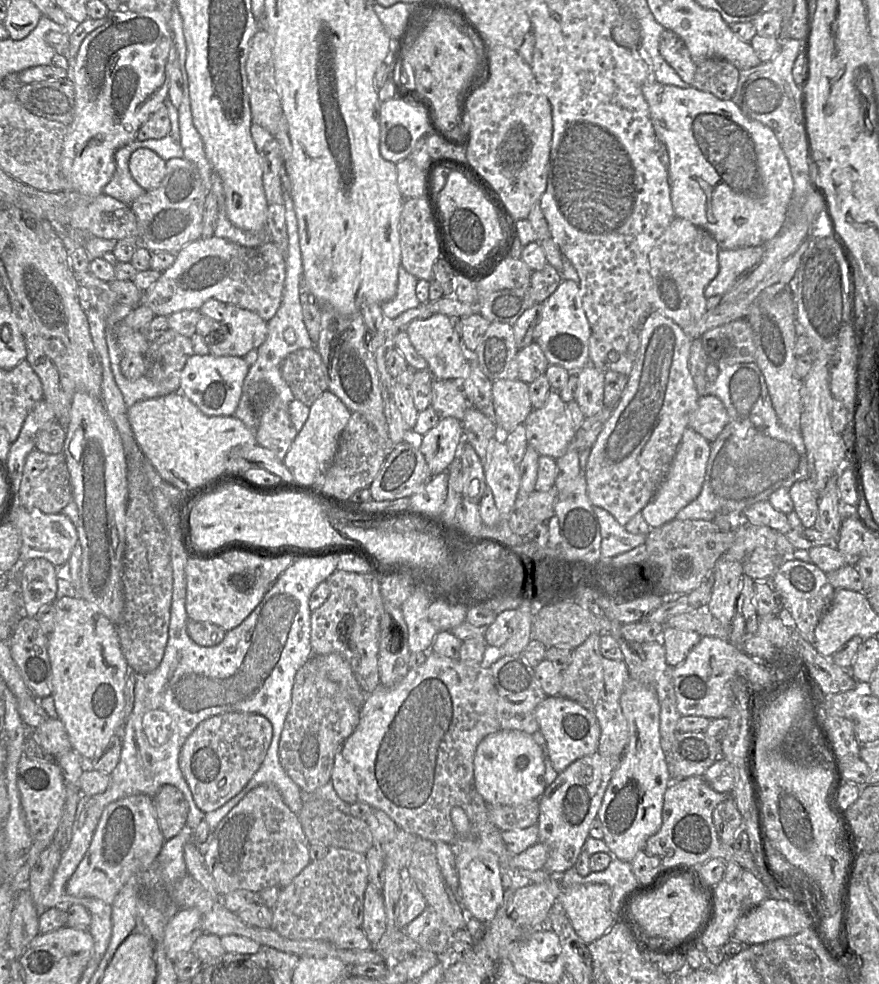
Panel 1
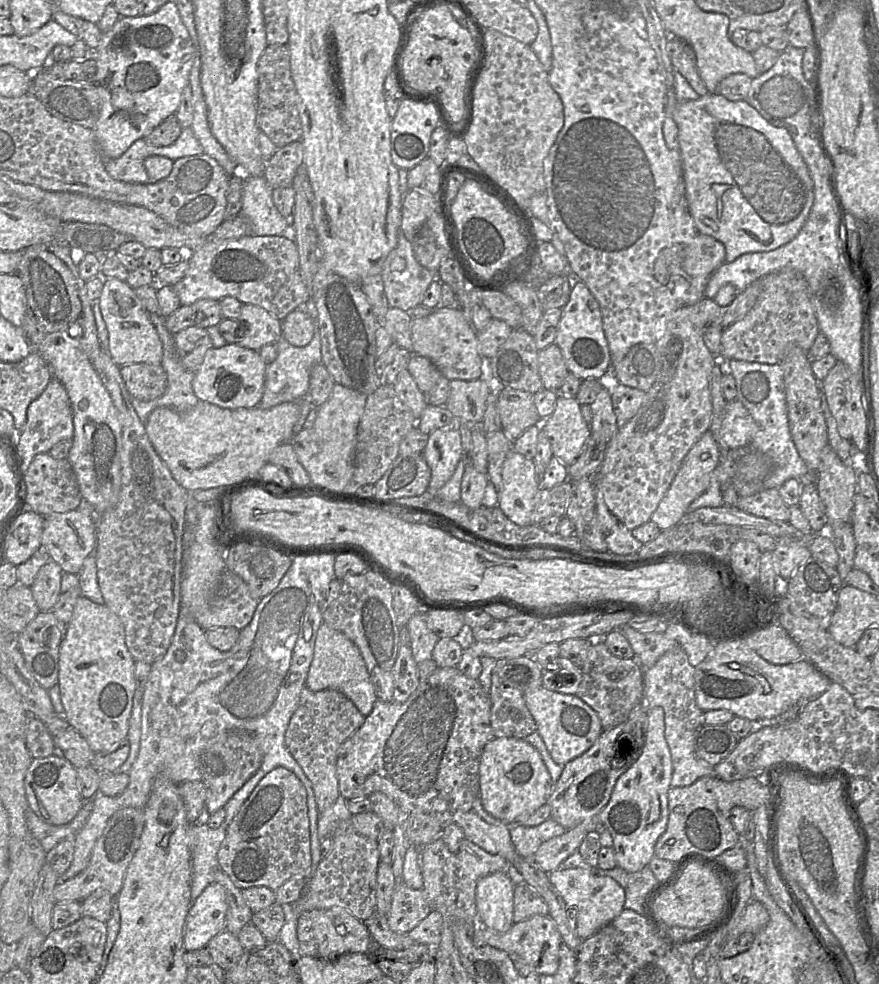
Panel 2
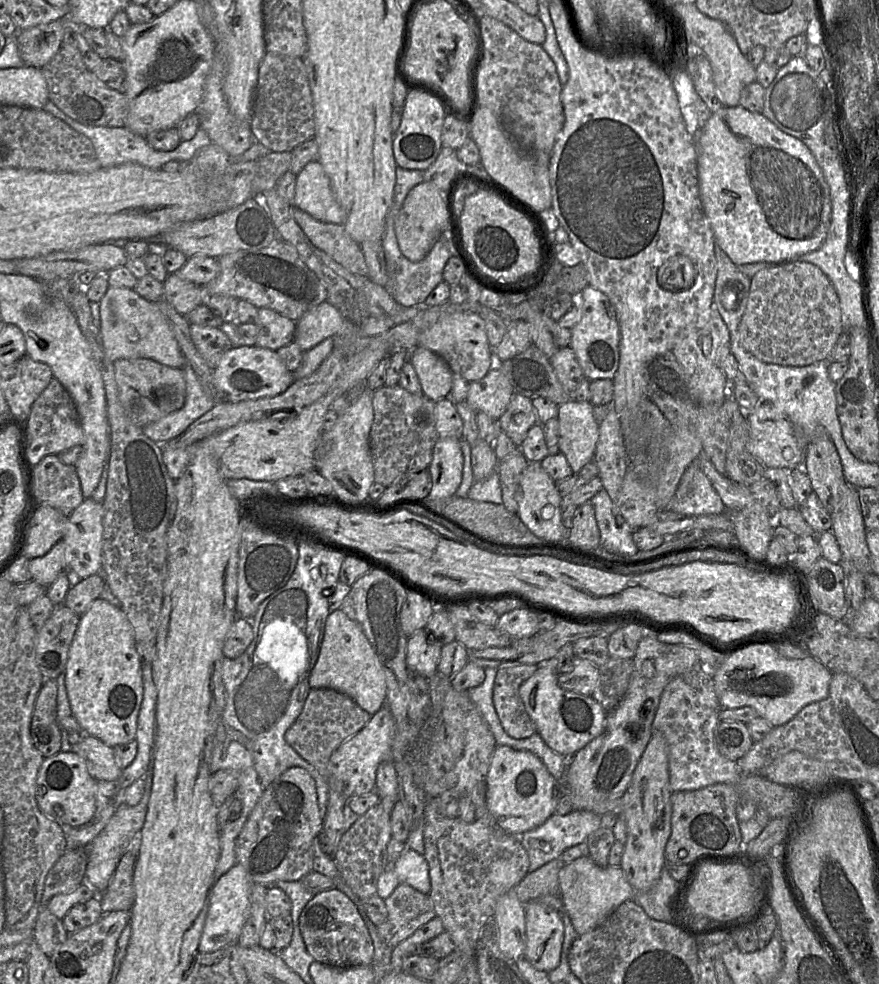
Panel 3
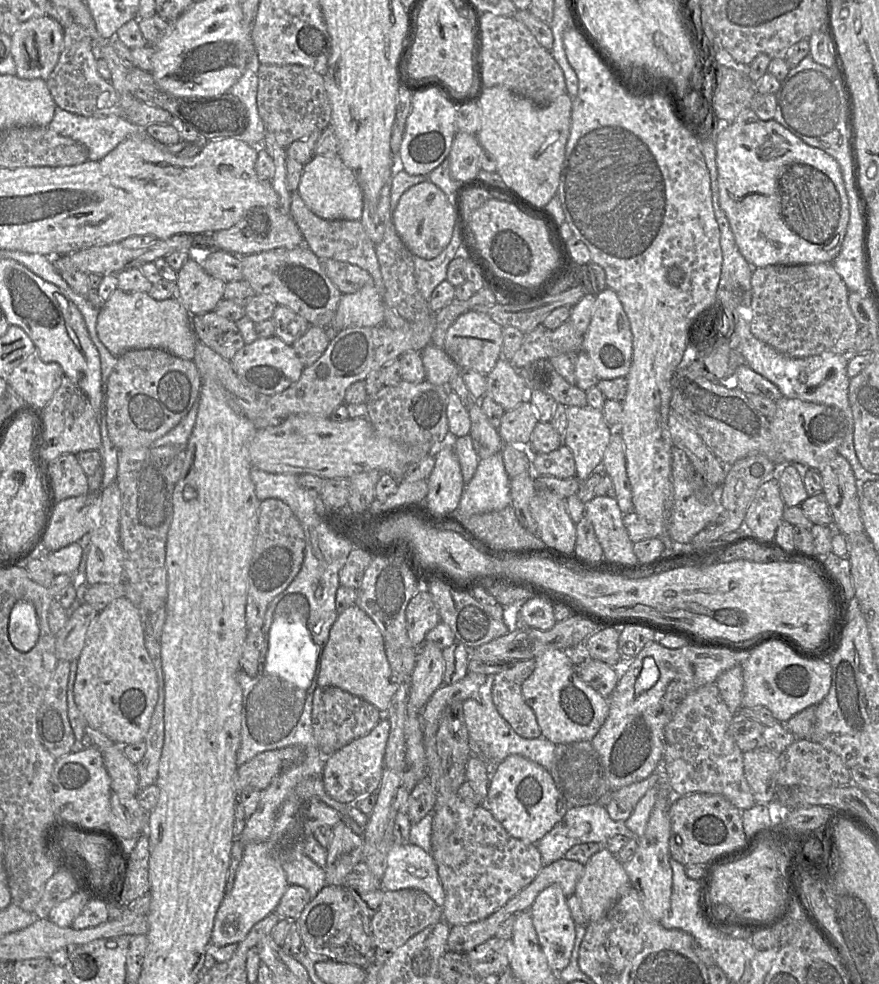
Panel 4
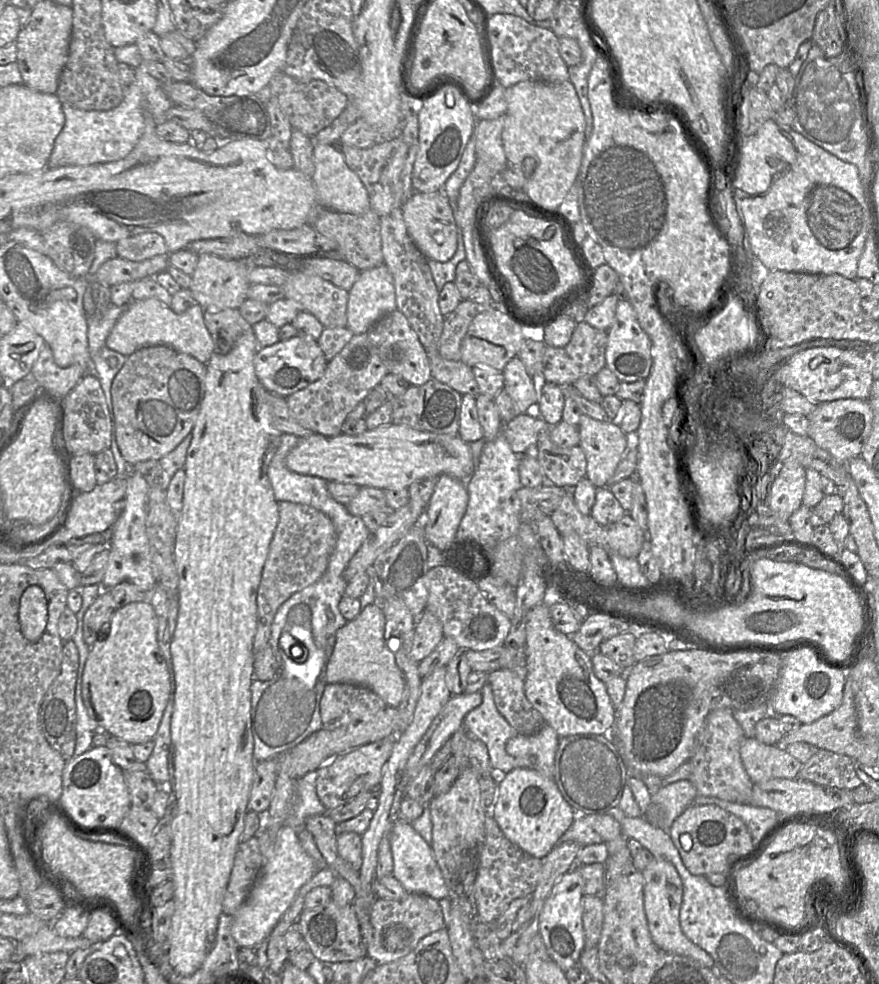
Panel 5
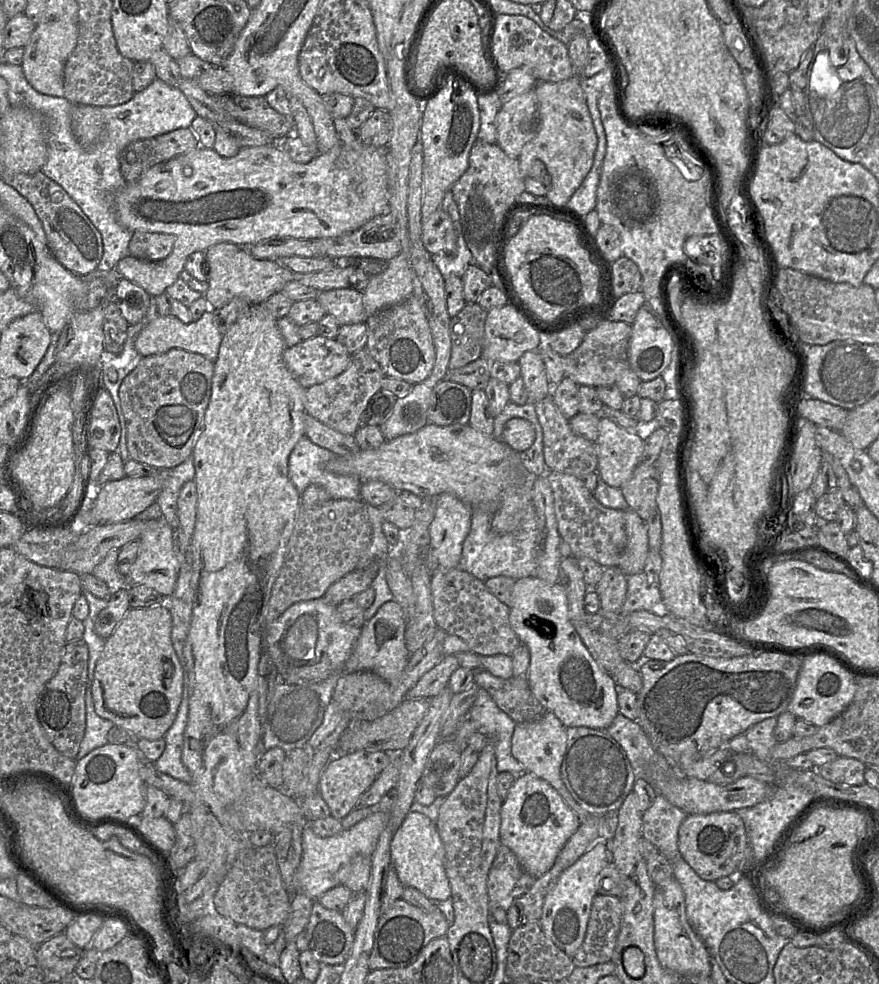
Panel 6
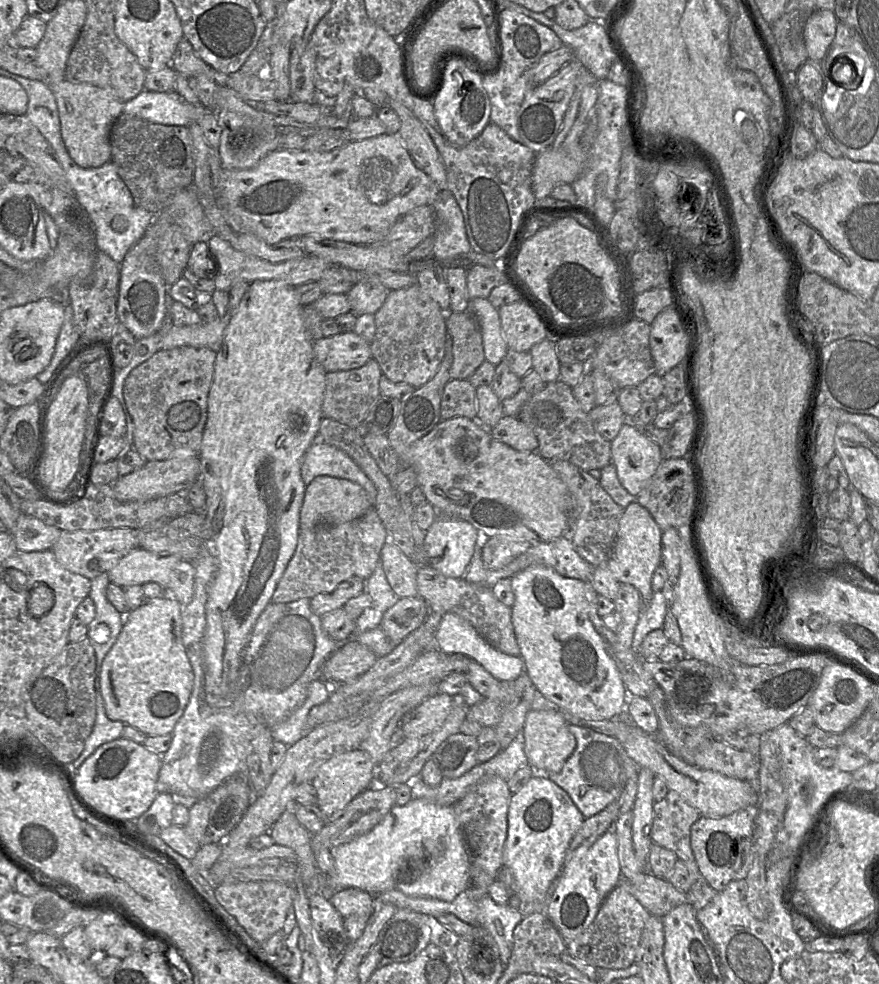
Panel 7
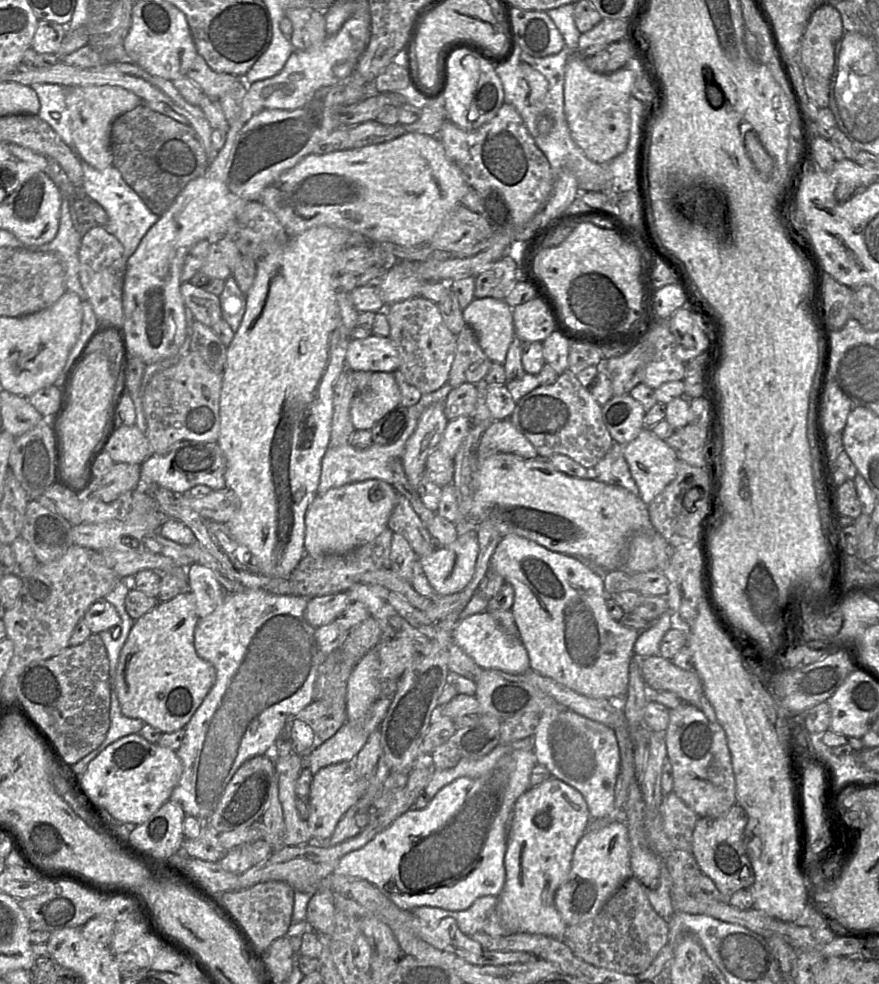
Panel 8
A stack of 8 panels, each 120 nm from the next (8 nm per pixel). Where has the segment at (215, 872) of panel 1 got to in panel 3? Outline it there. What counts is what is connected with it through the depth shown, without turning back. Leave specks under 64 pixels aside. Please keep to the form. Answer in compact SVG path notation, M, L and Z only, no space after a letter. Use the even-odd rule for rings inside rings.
M289 768L266 787L237 836L237 864L244 867L253 884L300 880L312 871L312 843L323 830L323 822L315 780L303 768Z

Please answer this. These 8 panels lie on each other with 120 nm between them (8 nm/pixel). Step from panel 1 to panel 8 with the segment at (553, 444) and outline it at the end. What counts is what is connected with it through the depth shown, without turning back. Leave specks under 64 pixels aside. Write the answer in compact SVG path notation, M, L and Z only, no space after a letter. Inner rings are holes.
M644 427L633 441L625 444L623 455L638 487L639 497L647 505L676 477L678 458L675 451L664 440L657 437L651 428Z

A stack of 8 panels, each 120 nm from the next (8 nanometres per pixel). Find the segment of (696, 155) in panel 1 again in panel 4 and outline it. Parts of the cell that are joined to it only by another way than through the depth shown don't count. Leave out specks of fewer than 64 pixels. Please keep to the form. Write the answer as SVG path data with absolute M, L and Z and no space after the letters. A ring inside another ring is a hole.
M751 108L744 109L731 123L718 123L711 133L712 137L716 149L719 204L726 214L738 250L745 260L753 268L832 263L841 250L849 222L849 202L837 161L823 150L806 144L774 119L761 120Z

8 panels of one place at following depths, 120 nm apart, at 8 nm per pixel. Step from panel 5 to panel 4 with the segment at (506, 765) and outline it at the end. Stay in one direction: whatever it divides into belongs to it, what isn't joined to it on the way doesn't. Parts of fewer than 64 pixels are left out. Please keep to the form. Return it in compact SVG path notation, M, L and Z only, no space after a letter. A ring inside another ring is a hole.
M493 674L487 675L476 697L462 702L465 723L469 733L471 757L477 756L485 761L502 762L509 755L520 755L550 772L555 755L555 745L544 737L527 739L517 735L510 725L500 716L492 699Z

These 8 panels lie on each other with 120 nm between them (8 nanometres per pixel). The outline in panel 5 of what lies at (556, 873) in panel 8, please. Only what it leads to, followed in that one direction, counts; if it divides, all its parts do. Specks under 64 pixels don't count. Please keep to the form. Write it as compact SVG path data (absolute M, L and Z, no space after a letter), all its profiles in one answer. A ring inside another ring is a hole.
M513 769L498 784L493 818L509 841L533 857L545 858L578 816L561 795L554 779L533 769Z

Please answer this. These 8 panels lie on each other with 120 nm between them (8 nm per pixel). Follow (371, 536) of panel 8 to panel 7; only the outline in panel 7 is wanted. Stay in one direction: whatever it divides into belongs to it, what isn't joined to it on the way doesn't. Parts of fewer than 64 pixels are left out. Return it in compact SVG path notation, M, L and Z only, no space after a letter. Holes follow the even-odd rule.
M318 476L306 486L300 509L300 530L308 530L321 524L350 522L374 509L373 504L372 497L357 483L330 476Z

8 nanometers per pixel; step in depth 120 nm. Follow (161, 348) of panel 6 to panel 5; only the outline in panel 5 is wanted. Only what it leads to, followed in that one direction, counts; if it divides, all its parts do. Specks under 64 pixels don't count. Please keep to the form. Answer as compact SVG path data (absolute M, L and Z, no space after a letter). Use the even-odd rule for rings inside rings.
M157 299L133 300L110 331L106 345L124 356L152 346L168 346L206 364L214 353L214 343L204 323L205 310L197 303L183 313L174 312Z

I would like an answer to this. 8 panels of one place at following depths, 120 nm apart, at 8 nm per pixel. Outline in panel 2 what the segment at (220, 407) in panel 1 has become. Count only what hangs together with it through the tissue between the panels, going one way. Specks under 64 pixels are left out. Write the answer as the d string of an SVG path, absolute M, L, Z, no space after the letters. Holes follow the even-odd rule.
M235 343L211 348L194 373L192 389L199 400L222 408L253 408L259 404L263 395L266 366L258 351Z

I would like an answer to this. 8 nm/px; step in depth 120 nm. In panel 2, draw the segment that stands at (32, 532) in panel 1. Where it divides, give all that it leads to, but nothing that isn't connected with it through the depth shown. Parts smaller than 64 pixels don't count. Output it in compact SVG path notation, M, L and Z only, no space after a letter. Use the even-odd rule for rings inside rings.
M78 509L43 516L42 548L64 572L78 574L84 560L96 549L96 520Z

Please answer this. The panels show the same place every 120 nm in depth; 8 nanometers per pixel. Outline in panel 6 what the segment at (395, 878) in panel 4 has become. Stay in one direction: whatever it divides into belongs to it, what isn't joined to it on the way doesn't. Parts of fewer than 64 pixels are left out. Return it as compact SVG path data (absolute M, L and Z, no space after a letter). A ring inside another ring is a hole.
M408 812L390 842L391 864L403 887L412 887L430 900L451 898L445 871L445 848L435 821L419 812Z

